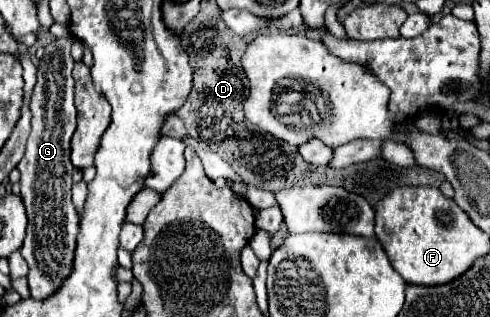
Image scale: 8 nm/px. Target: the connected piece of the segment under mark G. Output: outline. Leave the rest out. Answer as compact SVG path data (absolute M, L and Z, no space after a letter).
M71 36L55 38L45 46L45 54L39 60L37 84L31 94L31 134L27 150L17 170L21 172L21 200L27 208L29 226L21 254L29 264L29 290L33 298L47 298L61 286L73 268L73 250L77 246L79 212L71 202L71 174L73 164L69 160L69 142L75 132L75 104L73 104L73 64Z

